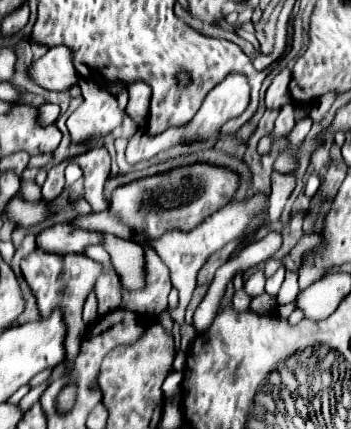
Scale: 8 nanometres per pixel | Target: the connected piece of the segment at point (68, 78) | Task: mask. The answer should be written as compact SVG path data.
M65 45L51 47L41 59L31 63L27 73L31 81L49 91L65 91L79 79L77 69L71 61L71 51Z

